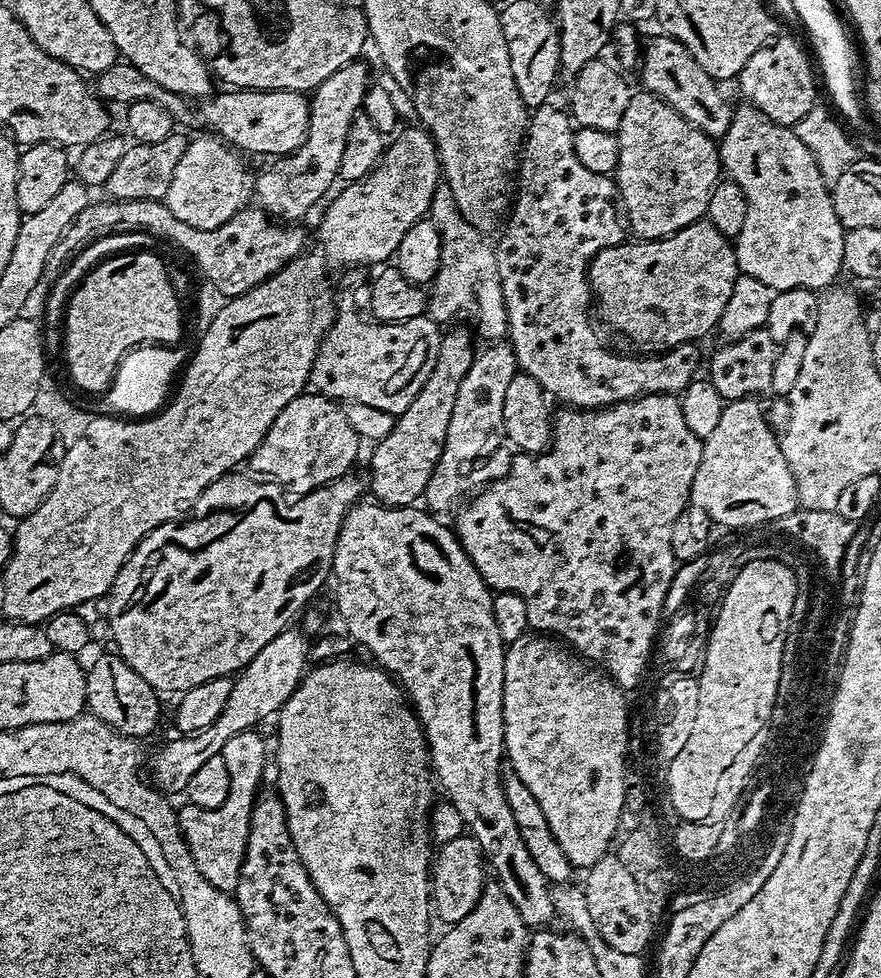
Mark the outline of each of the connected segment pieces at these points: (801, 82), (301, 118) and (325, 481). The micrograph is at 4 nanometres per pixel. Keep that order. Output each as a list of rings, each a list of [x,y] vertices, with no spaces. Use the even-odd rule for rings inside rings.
[[[773,39],[752,55],[750,62],[746,62],[746,66],[740,72],[738,83],[740,83],[741,90],[744,91],[745,96],[743,97],[758,109],[761,116],[768,117],[769,121],[774,124],[794,126],[817,103],[816,82],[818,86],[818,80],[816,76],[816,80],[812,77],[813,61],[808,61],[808,56],[800,49],[799,42],[780,39]]]
[[[224,90],[219,94],[213,95],[211,99],[207,101],[208,110],[206,109],[206,124],[207,127],[212,129],[222,140],[229,142],[233,147],[237,149],[242,148],[246,152],[261,152],[264,156],[272,156],[271,158],[279,158],[281,156],[287,156],[288,153],[296,151],[296,149],[302,146],[302,142],[308,134],[308,121],[310,117],[310,100],[303,92],[258,92],[255,90]]]
[[[301,394],[292,399],[292,401],[287,404],[282,410],[282,414],[278,414],[278,418],[274,418],[274,422],[268,428],[268,433],[262,438],[262,442],[255,448],[250,457],[250,465],[252,464],[251,471],[253,473],[259,474],[264,478],[271,478],[275,483],[283,486],[285,489],[291,490],[293,488],[293,493],[303,494],[306,492],[313,492],[316,488],[323,488],[332,483],[333,480],[339,480],[341,478],[347,477],[348,472],[352,468],[352,463],[356,460],[356,455],[360,452],[360,447],[362,447],[362,441],[359,434],[350,426],[350,422],[346,422],[344,417],[344,409],[341,407],[337,401],[327,397],[321,396],[319,394]]]

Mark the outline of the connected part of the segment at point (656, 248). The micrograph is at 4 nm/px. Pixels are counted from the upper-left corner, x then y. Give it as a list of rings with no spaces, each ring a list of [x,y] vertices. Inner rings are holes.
[[[706,218],[694,221],[690,226],[686,226],[682,230],[678,230],[674,235],[662,240],[640,240],[631,244],[625,242],[623,244],[615,244],[614,247],[603,249],[597,256],[592,257],[590,261],[590,271],[587,273],[588,282],[591,285],[591,295],[595,297],[594,304],[600,307],[600,316],[613,328],[616,332],[621,332],[628,340],[633,340],[636,344],[645,344],[648,348],[656,348],[652,350],[671,350],[679,348],[682,344],[690,344],[700,342],[700,339],[707,334],[708,331],[715,329],[722,318],[722,310],[726,310],[726,302],[730,302],[730,294],[734,290],[734,282],[738,275],[736,267],[736,250],[733,241],[729,237],[724,236],[718,230],[714,230],[714,226]]]

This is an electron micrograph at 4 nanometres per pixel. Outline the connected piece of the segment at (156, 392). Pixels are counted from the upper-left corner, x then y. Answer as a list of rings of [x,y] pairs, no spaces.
[[[147,344],[128,352],[120,361],[116,376],[106,390],[104,398],[110,408],[108,410],[126,418],[144,418],[157,413],[169,397],[172,375],[187,361],[187,351],[182,349],[180,346]]]

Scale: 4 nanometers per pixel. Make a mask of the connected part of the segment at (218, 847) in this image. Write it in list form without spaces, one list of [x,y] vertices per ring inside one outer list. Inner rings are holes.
[[[259,731],[234,734],[230,742],[230,752],[233,757],[240,756],[240,764],[233,763],[230,794],[226,802],[217,808],[199,808],[185,803],[176,814],[180,824],[180,833],[194,858],[194,866],[206,882],[218,886],[218,890],[229,894],[235,893],[240,881],[240,871],[244,861],[244,851],[248,845],[248,823],[252,821],[252,806],[258,799],[256,787],[264,776],[264,763],[269,763],[270,748],[264,745]]]

